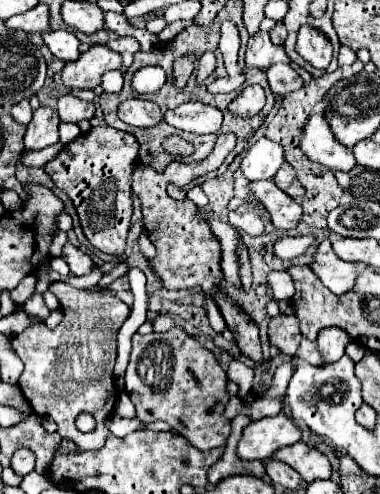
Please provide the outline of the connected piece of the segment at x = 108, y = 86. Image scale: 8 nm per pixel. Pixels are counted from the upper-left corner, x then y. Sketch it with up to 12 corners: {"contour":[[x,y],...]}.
{"contour":[[108,71],[102,87],[108,93],[122,89],[124,77],[120,71]]}

